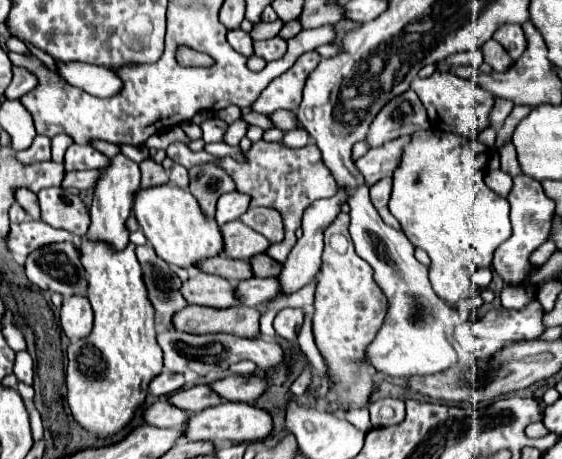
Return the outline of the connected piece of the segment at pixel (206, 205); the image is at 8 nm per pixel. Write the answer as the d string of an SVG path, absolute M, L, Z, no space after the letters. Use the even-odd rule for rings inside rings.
M216 164L194 166L194 168L188 170L188 174L190 174L188 192L198 200L202 212L206 216L214 218L214 208L216 208L218 198L222 194L226 194L226 192L236 190L234 188L234 182Z

